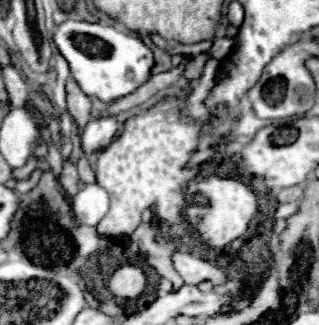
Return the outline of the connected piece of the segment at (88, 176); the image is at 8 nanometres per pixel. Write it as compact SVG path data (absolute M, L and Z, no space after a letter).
M81 157L81 161L79 161L77 167L79 167L79 177L81 177L83 183L95 183L95 173L89 167L89 163L85 161L85 157Z

